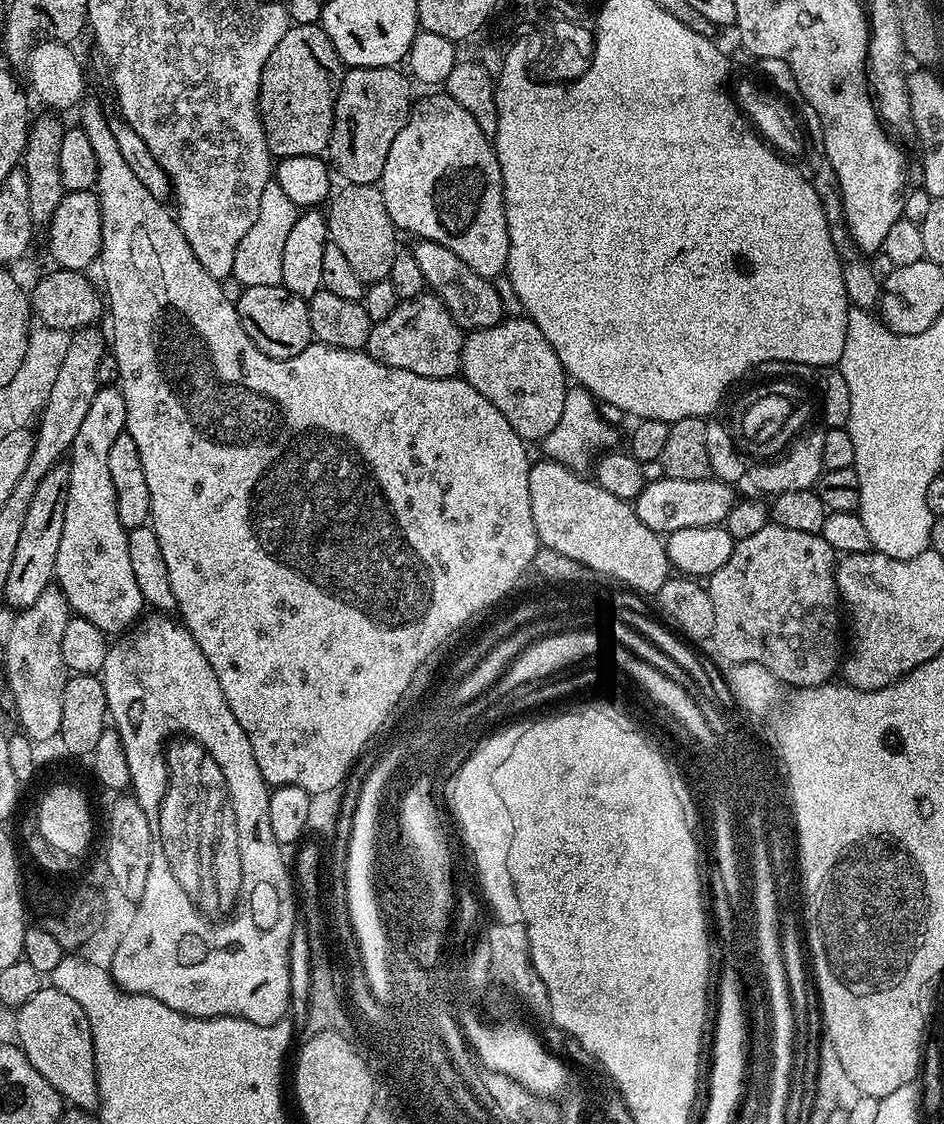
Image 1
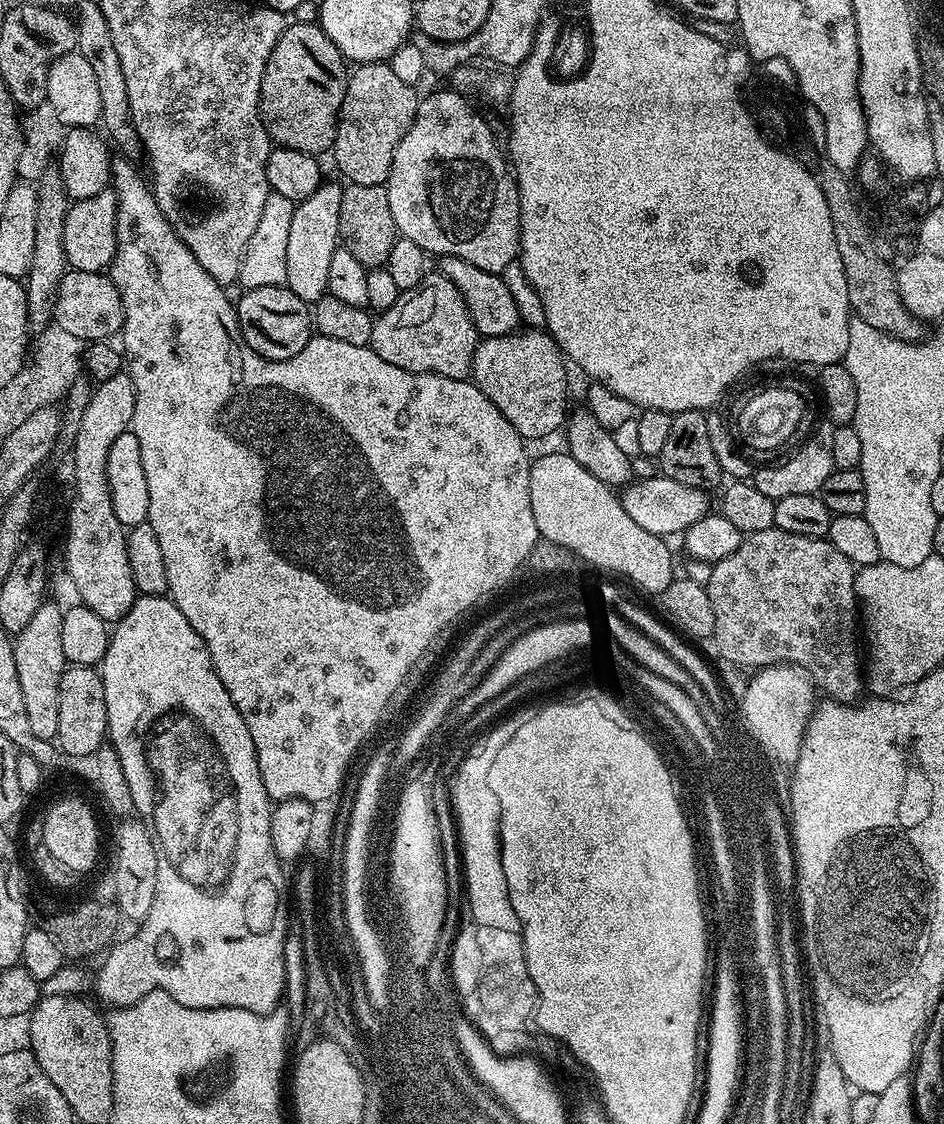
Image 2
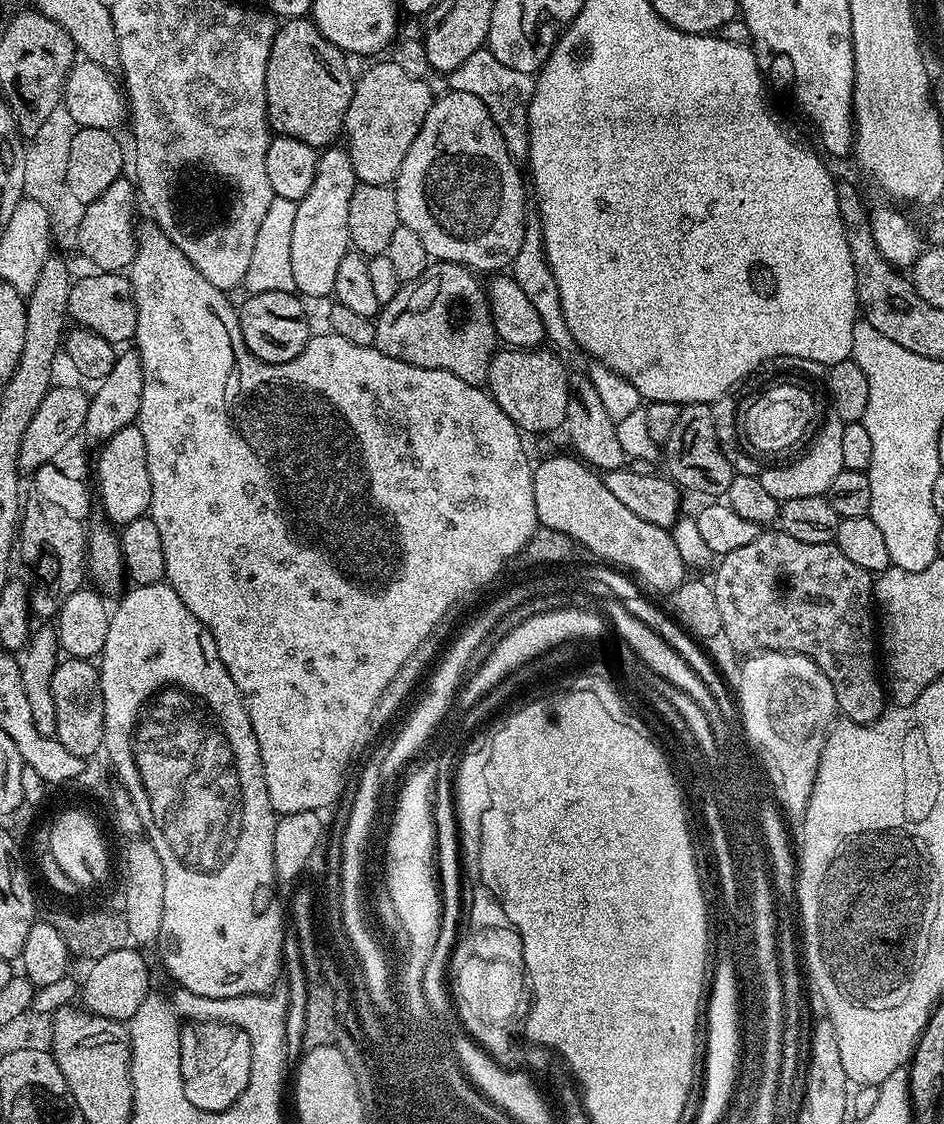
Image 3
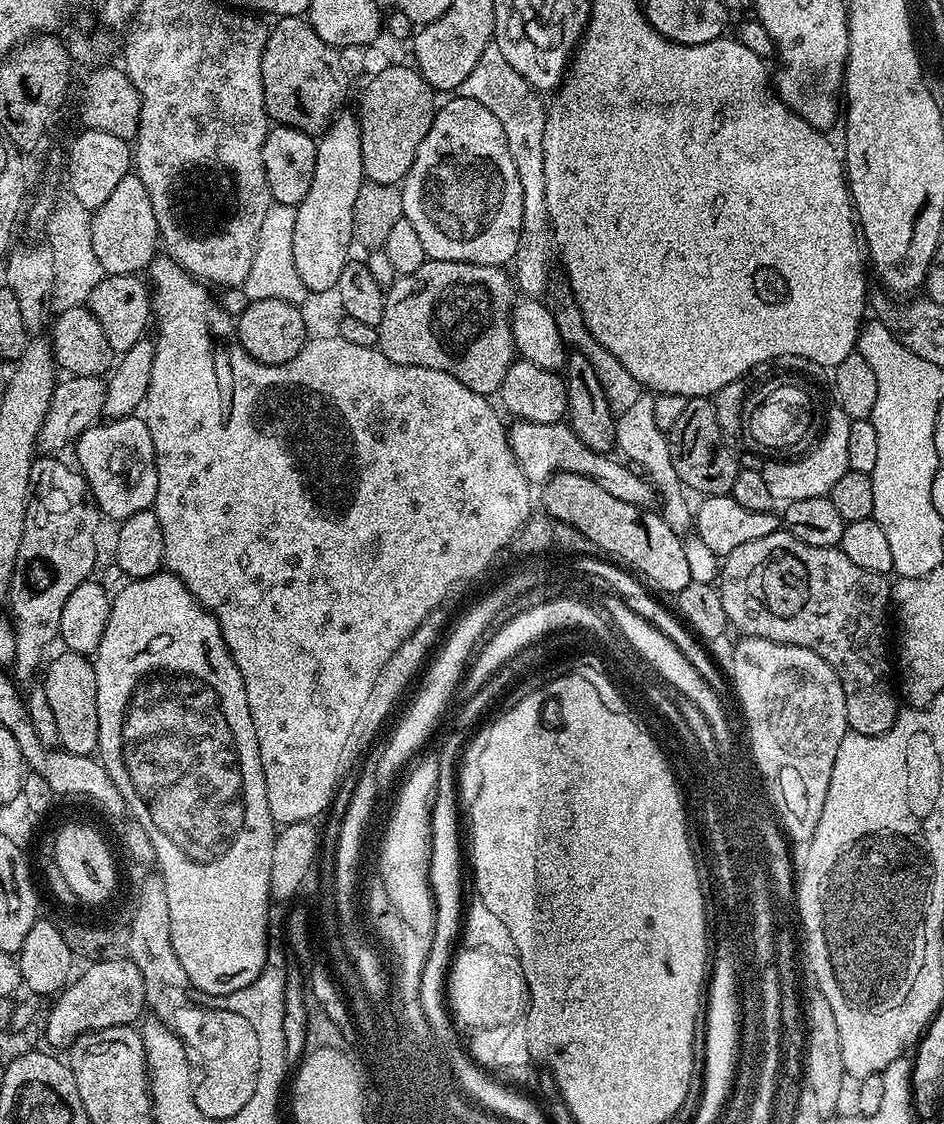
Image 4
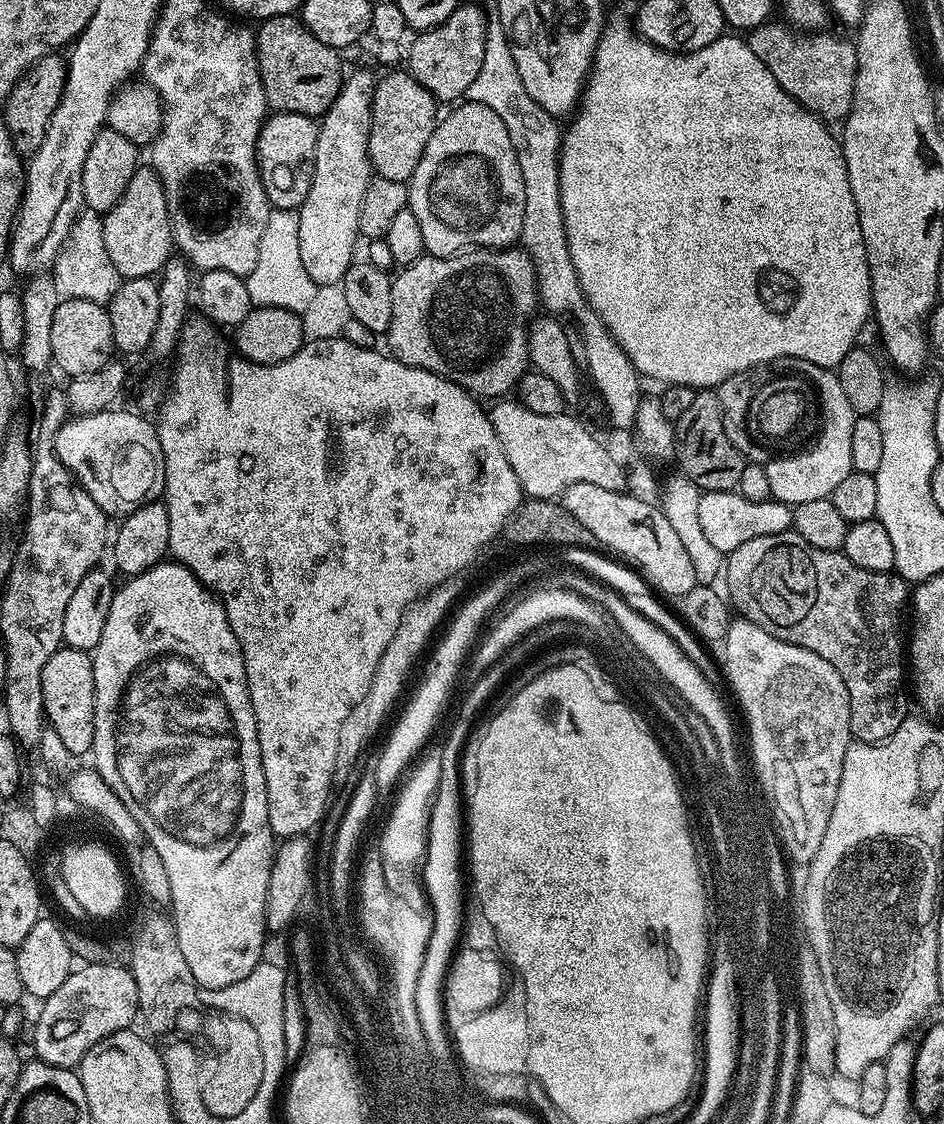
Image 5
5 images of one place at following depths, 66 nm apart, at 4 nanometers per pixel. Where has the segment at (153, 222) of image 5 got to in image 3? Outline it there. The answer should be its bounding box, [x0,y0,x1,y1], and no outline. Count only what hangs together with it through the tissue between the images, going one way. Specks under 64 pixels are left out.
[77,178,138,273]

